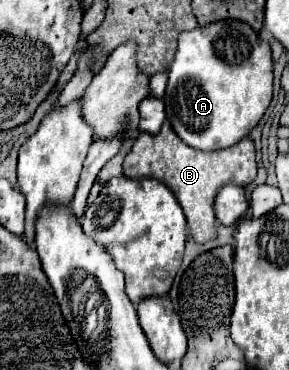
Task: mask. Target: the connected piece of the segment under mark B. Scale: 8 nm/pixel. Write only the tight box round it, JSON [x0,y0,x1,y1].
[124,121,256,243]

